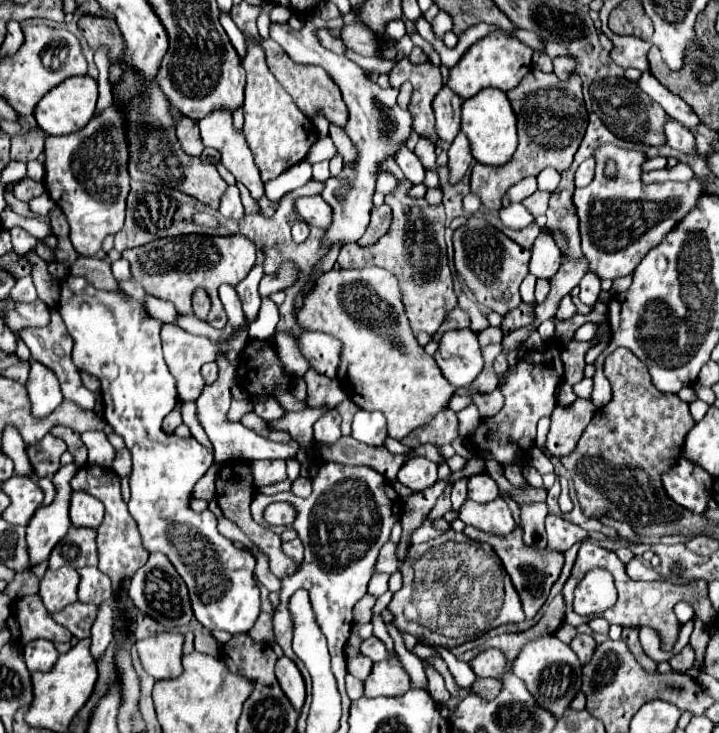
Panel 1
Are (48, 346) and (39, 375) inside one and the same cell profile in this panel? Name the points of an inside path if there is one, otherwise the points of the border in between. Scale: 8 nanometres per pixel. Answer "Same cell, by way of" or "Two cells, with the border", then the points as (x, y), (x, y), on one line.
Two cells, with the border (32, 359), (52, 369), (58, 376), (63, 398)

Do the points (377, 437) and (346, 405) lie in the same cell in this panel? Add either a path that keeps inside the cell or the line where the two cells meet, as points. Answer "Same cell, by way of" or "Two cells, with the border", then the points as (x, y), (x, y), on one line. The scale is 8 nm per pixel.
Two cells, with the border (350, 436), (351, 425), (353, 422), (354, 415), (360, 409)

